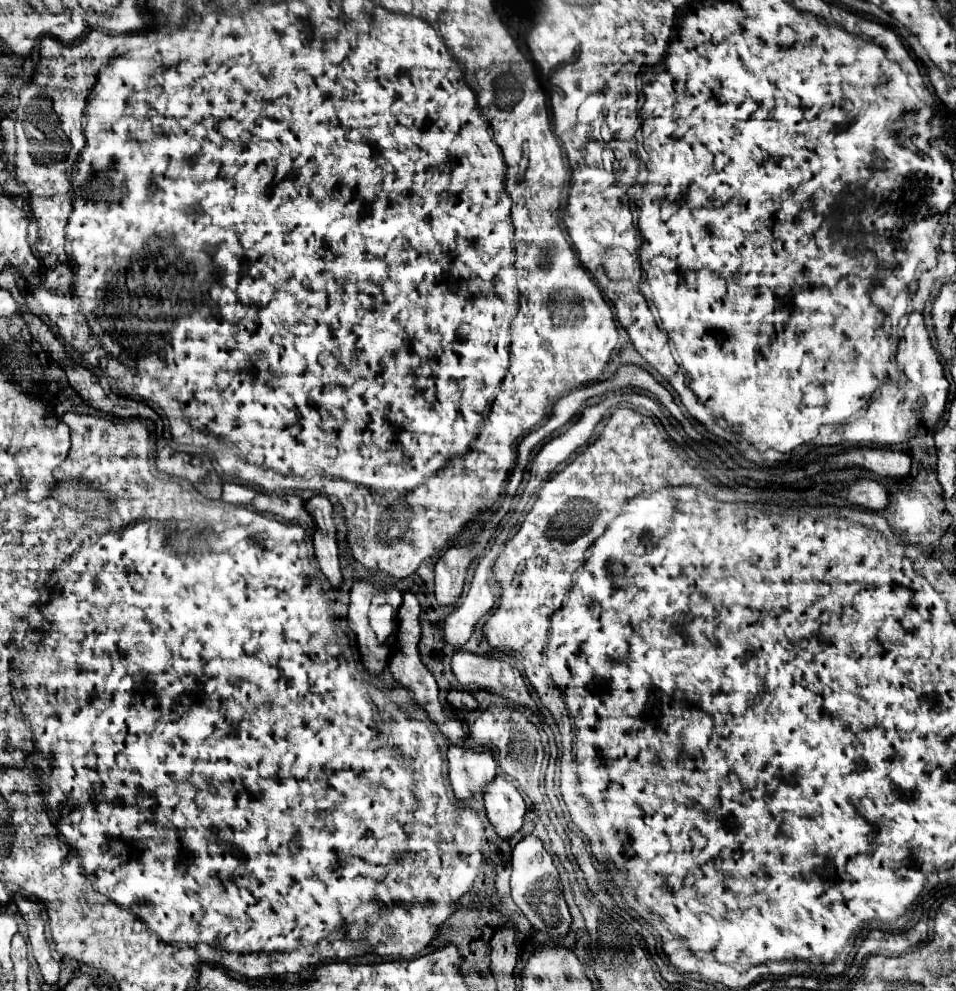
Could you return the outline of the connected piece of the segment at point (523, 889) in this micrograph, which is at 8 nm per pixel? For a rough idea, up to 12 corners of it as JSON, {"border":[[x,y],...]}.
{"border":[[525,835],[513,847],[511,895],[533,929],[569,933],[553,857]]}

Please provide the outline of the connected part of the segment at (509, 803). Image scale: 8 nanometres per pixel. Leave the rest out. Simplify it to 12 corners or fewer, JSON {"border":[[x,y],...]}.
{"border":[[495,777],[483,789],[487,819],[513,837],[525,803],[513,783]]}

